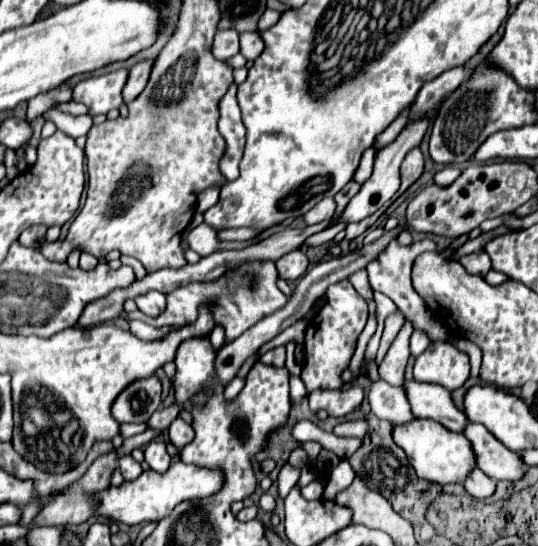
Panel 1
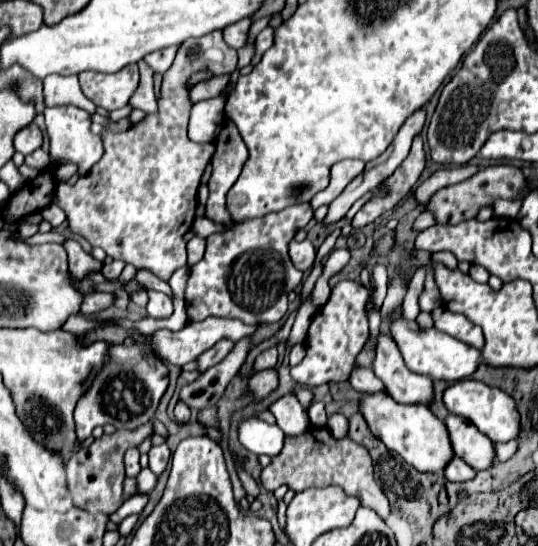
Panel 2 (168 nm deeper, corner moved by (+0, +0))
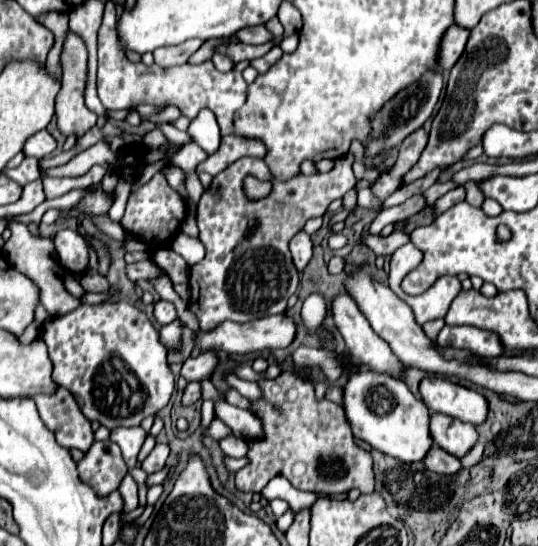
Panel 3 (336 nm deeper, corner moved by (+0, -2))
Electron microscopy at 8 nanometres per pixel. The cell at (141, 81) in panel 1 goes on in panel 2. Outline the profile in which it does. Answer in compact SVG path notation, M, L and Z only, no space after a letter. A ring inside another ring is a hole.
M168 46L164 50L156 50L156 52L148 54L144 58L144 62L152 68L154 74L164 74L176 56L176 50L178 50L178 46Z

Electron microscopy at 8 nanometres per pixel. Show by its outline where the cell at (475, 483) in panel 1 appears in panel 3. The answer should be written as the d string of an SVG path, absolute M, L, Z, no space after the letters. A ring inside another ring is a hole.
M432 446L430 450L428 450L428 454L424 456L424 464L430 468L430 470L434 470L436 474L456 474L460 468L462 468L462 464L460 464L460 460L456 458L456 456L452 456L452 454L448 454L448 452L444 452L440 446Z

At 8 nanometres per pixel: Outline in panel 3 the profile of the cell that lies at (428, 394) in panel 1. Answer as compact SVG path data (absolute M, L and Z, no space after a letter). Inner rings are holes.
M346 294L334 296L332 298L332 304L330 304L330 310L332 310L334 324L336 324L338 332L342 334L342 338L346 342L346 350L354 358L358 358L360 362L364 362L374 372L384 372L384 374L390 374L390 376L396 376L396 378L400 376L400 372L404 370L404 366L400 364L400 360L396 360L394 352L388 348L388 342L384 342L380 336L376 336L376 332L364 320L362 312L356 308L356 304L352 304L352 298L350 296L346 296Z

